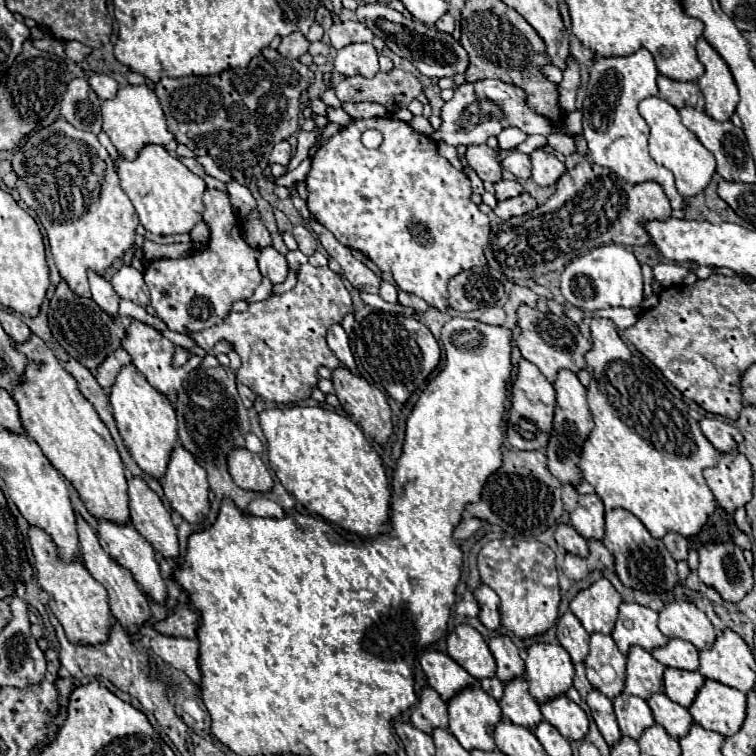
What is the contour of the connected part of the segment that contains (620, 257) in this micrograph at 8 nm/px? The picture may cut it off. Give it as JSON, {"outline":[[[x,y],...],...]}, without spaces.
{"outline":[[[611,243],[595,247],[565,267],[561,275],[561,293],[571,305],[583,311],[609,307],[639,307],[645,299],[641,265],[635,255],[621,245]]]}

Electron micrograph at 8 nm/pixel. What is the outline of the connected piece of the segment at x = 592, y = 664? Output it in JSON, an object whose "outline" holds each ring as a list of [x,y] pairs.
{"outline":[[[605,633],[591,635],[591,651],[585,659],[587,679],[595,689],[599,689],[611,699],[623,691],[625,661],[627,657],[617,649],[611,635]]]}

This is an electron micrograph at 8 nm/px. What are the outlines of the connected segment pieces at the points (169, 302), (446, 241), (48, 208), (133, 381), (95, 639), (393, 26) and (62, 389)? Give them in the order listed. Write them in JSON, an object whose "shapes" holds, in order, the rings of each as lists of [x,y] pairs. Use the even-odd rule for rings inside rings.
{"shapes":[[[[207,189],[203,195],[205,213],[203,221],[211,227],[211,239],[205,247],[181,259],[155,259],[145,271],[145,283],[151,291],[151,305],[157,317],[177,333],[201,331],[219,325],[229,313],[231,305],[249,299],[261,283],[257,267],[259,249],[247,245],[241,233],[241,219],[233,211],[225,191]]],[[[391,117],[353,119],[315,153],[305,185],[311,215],[327,227],[337,241],[365,253],[381,271],[393,275],[399,289],[425,299],[439,311],[447,309],[447,281],[463,269],[487,263],[483,249],[491,231],[489,217],[471,201],[473,189],[469,177],[439,155],[437,143],[431,137],[413,131],[405,121]],[[365,129],[379,129],[383,133],[383,143],[377,149],[367,149],[361,143]]],[[[57,119],[51,125],[31,133],[27,141],[13,153],[13,171],[17,173],[17,189],[23,201],[37,211],[43,227],[47,229],[51,253],[61,277],[71,285],[81,297],[91,297],[87,283],[87,269],[105,273],[105,269],[117,259],[123,257],[123,251],[133,245],[135,227],[139,223],[137,213],[129,197],[119,187],[119,177],[107,149],[99,143],[95,133],[81,131],[65,119]]],[[[129,363],[129,365],[123,365],[123,369],[119,371],[109,397],[111,397],[113,417],[117,421],[119,433],[123,437],[129,453],[137,461],[137,465],[145,473],[149,473],[157,479],[163,477],[167,463],[169,463],[169,455],[171,455],[173,447],[177,445],[177,417],[175,417],[175,409],[173,409],[171,401],[167,399],[167,395],[157,391],[145,379],[145,375],[139,373],[133,363]]],[[[31,525],[29,527],[29,541],[31,549],[35,555],[35,569],[37,569],[37,581],[41,589],[47,591],[49,595],[49,609],[55,613],[55,617],[61,621],[67,637],[73,643],[103,643],[107,639],[107,631],[113,621],[113,613],[109,609],[109,595],[99,585],[85,565],[79,559],[73,561],[63,561],[63,557],[57,551],[57,545],[53,539],[39,527]]],[[[361,3],[357,7],[357,19],[367,25],[377,37],[385,39],[387,47],[397,53],[403,59],[409,59],[425,77],[453,77],[459,71],[465,71],[469,65],[469,57],[465,53],[465,49],[461,47],[459,41],[455,41],[451,35],[437,31],[435,27],[427,27],[421,21],[415,19],[407,19],[403,17],[399,11],[391,9],[389,5],[381,5],[381,3]]],[[[31,335],[25,343],[15,343],[15,349],[29,361],[21,375],[21,383],[13,387],[13,401],[19,407],[25,433],[37,441],[51,465],[73,483],[85,507],[97,519],[111,519],[115,523],[127,521],[129,499],[125,469],[115,441],[95,407],[79,391],[75,377],[61,367],[59,359],[37,335]]]]}

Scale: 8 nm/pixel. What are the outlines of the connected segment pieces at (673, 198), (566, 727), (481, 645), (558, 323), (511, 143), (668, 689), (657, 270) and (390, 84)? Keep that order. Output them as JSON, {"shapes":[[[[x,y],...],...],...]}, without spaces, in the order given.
{"shapes":[[[[639,49],[627,57],[593,57],[593,65],[589,67],[587,97],[583,101],[583,135],[587,139],[591,159],[597,165],[611,169],[633,185],[643,181],[661,183],[671,207],[677,209],[685,207],[685,199],[679,197],[675,189],[673,173],[655,163],[649,155],[649,125],[637,111],[639,101],[657,95],[657,77],[659,71],[655,59],[647,49]]],[[[565,695],[541,703],[541,713],[567,739],[579,741],[587,735],[585,711]]],[[[459,625],[447,635],[447,655],[475,679],[495,675],[495,657],[491,655],[481,633],[471,625]]],[[[521,305],[521,307],[517,309],[517,327],[519,327],[521,331],[519,331],[519,337],[517,337],[515,343],[517,343],[519,351],[521,351],[521,355],[523,355],[527,361],[531,361],[533,365],[537,365],[539,371],[541,371],[551,383],[555,381],[557,371],[563,369],[563,367],[571,369],[573,373],[577,373],[577,371],[581,371],[581,369],[585,367],[585,359],[583,359],[583,355],[591,349],[591,343],[581,335],[581,331],[577,329],[577,325],[571,323],[567,317],[559,317],[559,315],[555,315],[555,313],[543,313],[543,311],[535,309],[535,307]]],[[[507,127],[507,129],[503,129],[503,133],[497,137],[497,139],[499,139],[499,149],[505,149],[505,151],[515,149],[517,145],[521,145],[521,143],[525,141],[525,137],[527,137],[527,135],[525,135],[521,129]]],[[[665,669],[665,693],[671,701],[689,707],[703,685],[705,677],[699,671],[683,671],[683,669]]],[[[659,263],[653,267],[653,279],[665,289],[669,285],[681,285],[687,277],[687,269],[675,263]]],[[[395,67],[375,77],[347,77],[335,85],[339,101],[377,101],[389,111],[407,107],[421,91],[423,85],[413,73]]]]}

